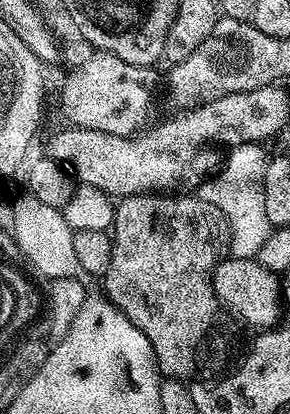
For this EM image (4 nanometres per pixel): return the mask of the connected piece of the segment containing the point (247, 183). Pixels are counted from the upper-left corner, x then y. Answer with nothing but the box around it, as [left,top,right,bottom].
[199,144,271,260]

